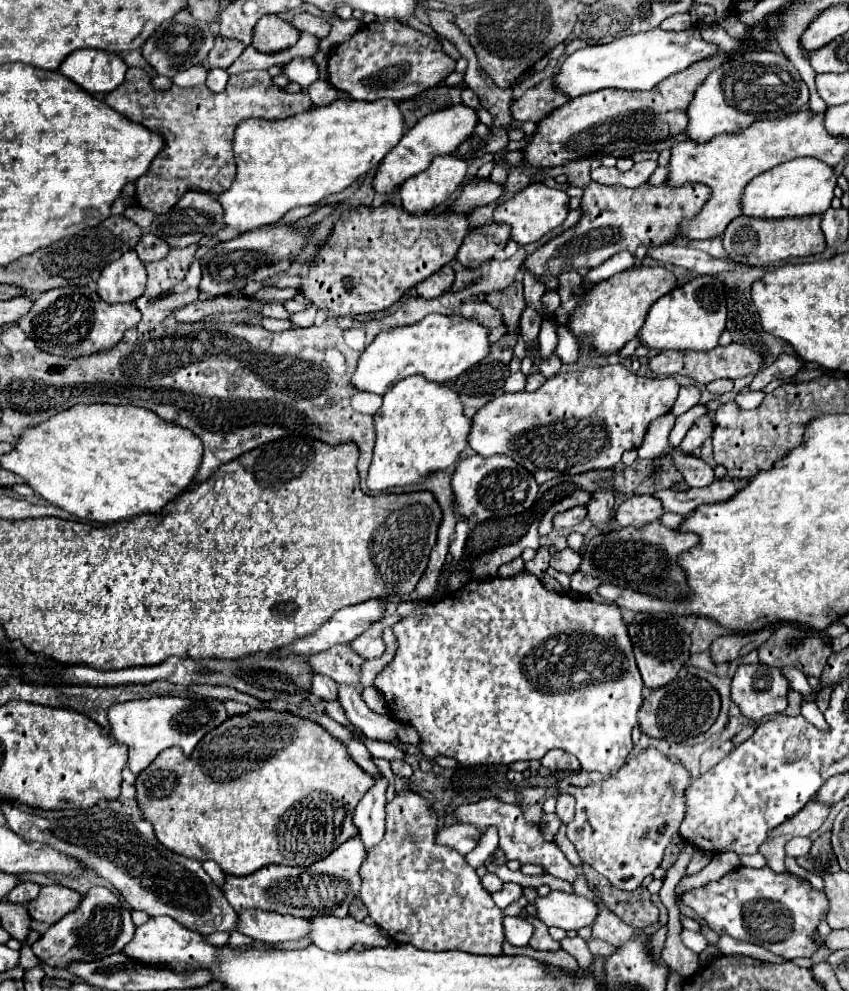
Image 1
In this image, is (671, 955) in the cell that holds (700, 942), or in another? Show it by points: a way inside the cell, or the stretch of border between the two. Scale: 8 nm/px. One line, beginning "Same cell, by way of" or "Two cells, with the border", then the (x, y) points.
Two cells, with the border (683, 928), (680, 932), (681, 941), (684, 943), (684, 946), (687, 946), (690, 950), (693, 950), (694, 952), (696, 952), (696, 954), (699, 955)

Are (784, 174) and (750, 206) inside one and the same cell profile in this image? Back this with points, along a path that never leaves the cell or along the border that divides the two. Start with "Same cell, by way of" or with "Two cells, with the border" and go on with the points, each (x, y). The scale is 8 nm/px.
Same cell, by way of (782, 192)

